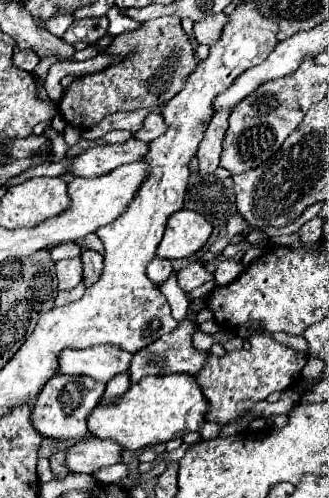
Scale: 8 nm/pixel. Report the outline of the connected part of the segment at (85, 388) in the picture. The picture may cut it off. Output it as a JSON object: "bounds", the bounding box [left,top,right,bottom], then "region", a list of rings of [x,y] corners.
{"bounds":[31,376,105,440],"region":[[[53,376],[41,394],[35,400],[35,408],[31,412],[33,426],[41,432],[45,438],[57,438],[57,440],[69,440],[69,438],[83,438],[87,434],[87,416],[91,410],[99,404],[101,394],[105,392],[103,382],[95,382],[87,376]]]}

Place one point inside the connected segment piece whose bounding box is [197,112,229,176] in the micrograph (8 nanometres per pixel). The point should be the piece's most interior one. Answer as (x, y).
(209, 152)

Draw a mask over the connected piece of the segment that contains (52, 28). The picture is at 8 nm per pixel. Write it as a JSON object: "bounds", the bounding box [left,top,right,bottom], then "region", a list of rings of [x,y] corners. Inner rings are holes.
{"bounds":[45,14,73,36],"region":[[[63,14],[63,16],[51,18],[51,20],[45,24],[45,28],[47,28],[51,34],[55,34],[55,36],[63,36],[63,32],[71,26],[71,22],[73,22],[73,16],[71,16],[71,14]]]}

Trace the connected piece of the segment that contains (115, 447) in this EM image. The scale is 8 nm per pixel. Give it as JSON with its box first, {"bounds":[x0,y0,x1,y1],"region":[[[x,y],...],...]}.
{"bounds":[67,436,123,474],"region":[[[87,436],[69,448],[67,466],[71,472],[93,474],[99,468],[121,462],[121,454],[123,454],[123,448],[119,444]]]}

